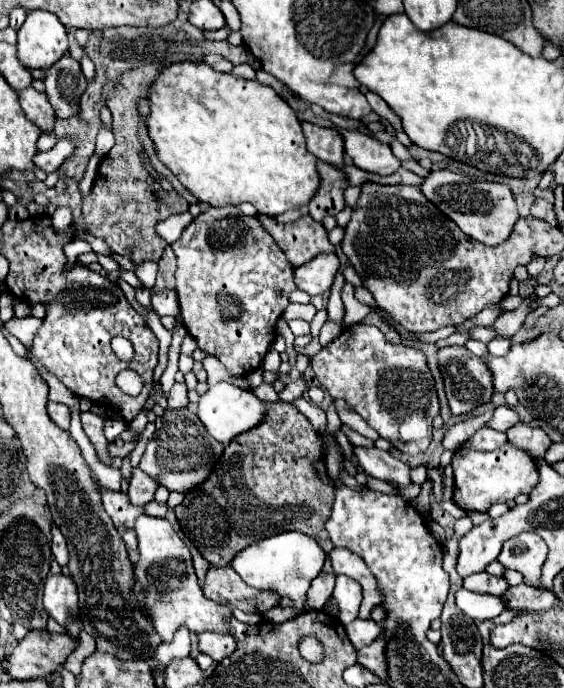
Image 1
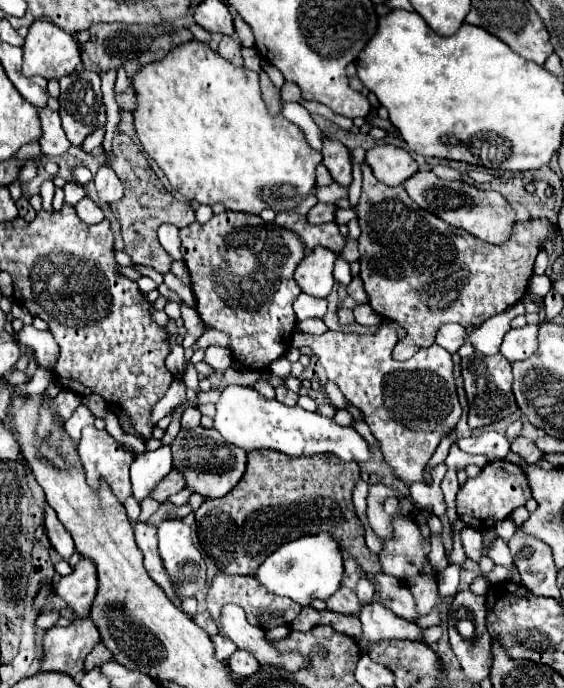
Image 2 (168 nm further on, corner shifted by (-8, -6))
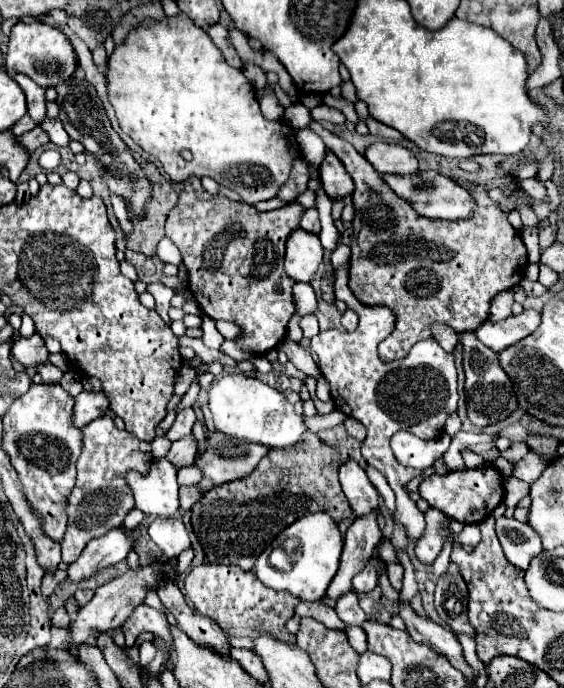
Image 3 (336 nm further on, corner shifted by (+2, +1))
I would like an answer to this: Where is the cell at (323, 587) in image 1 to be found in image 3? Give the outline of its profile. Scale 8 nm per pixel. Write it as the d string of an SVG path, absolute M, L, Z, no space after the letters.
M356 592L342 594L342 598L336 600L336 608L334 610L340 616L340 620L344 620L346 624L358 624L360 626L366 620L366 614L358 606L358 594Z

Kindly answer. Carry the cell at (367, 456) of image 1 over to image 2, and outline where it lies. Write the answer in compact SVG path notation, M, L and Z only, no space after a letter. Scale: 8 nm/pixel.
M228 385L220 393L220 399L216 401L214 429L220 431L220 435L228 443L242 447L246 451L272 449L286 453L290 457L332 453L344 461L358 461L358 463L370 459L368 443L352 427L340 427L332 419L322 417L318 411L310 413L298 405L288 407L276 399L266 399L252 387Z

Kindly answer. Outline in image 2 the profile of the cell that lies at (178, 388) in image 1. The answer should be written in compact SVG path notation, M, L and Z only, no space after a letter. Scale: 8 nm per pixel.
M188 407L182 413L182 427L186 427L190 431L192 427L198 427L198 425L200 425L200 411L196 407Z

